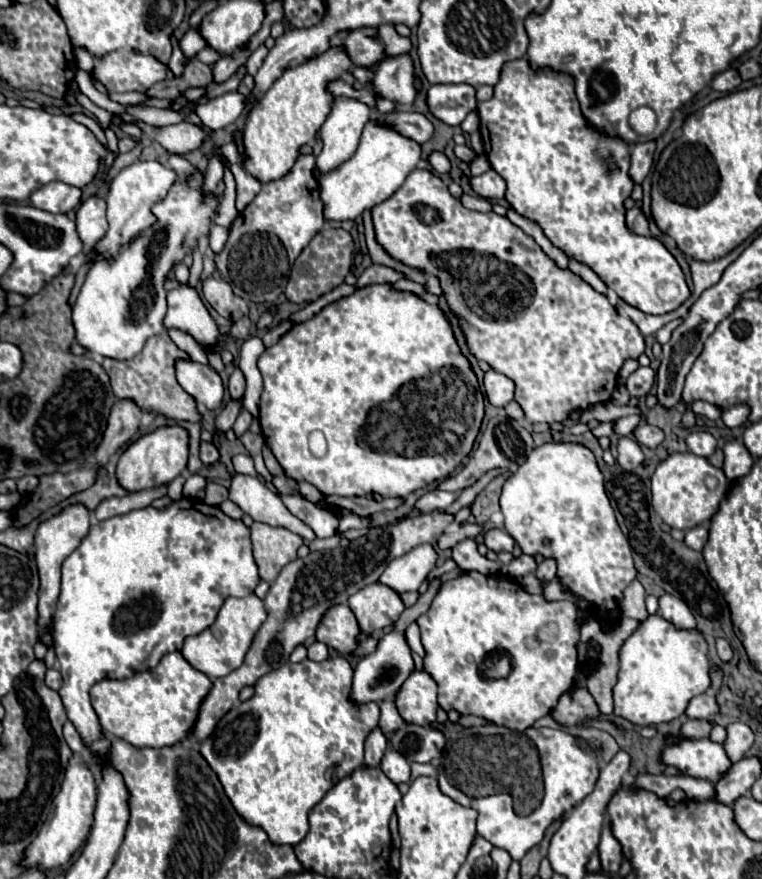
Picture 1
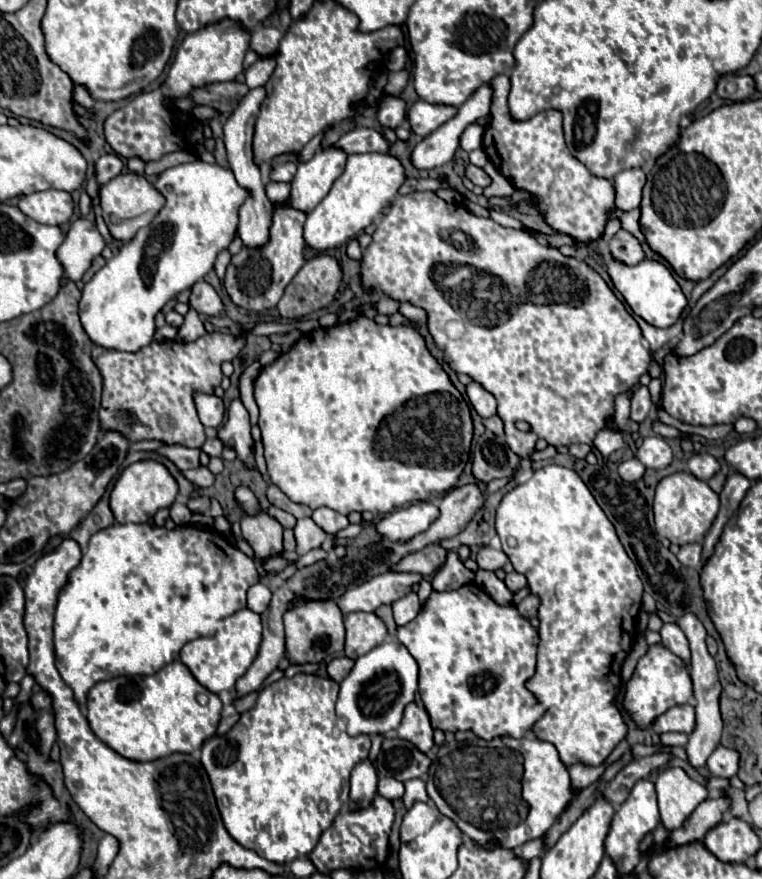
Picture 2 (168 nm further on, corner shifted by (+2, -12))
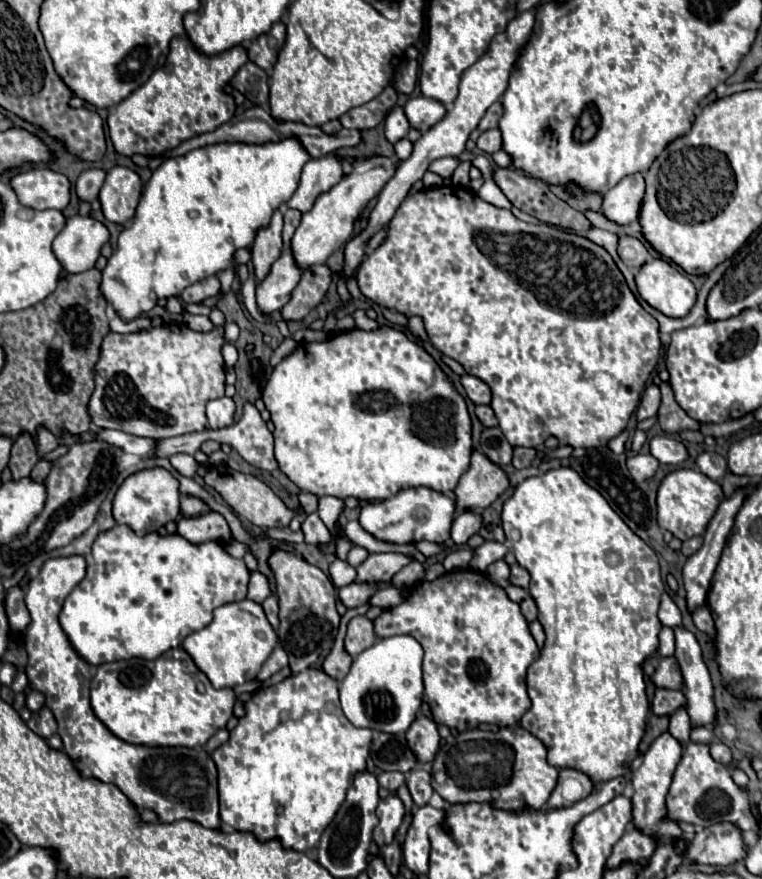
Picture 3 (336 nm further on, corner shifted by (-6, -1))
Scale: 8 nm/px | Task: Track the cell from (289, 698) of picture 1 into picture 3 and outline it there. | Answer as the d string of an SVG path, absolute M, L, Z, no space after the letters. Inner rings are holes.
M305 669L259 691L245 703L245 709L247 713L231 731L229 741L211 755L219 773L221 823L235 831L251 831L261 841L279 837L285 847L305 853L317 845L321 833L333 821L355 773L365 771L371 731L347 721L339 703L337 681L321 669ZM277 805L283 807L283 813L277 813Z

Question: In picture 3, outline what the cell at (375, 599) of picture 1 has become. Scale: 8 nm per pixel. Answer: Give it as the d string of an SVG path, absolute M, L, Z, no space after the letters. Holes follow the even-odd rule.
M357 615L347 623L347 633L345 633L345 651L351 657L357 657L361 651L369 649L375 643L375 631L373 623L365 615Z

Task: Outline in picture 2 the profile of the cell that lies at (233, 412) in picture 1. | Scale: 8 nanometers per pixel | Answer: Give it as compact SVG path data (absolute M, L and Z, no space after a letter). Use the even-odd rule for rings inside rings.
M213 432L211 434L207 434L207 440L205 440L205 444L201 446L209 456L221 456L221 452L223 452L223 440L219 440Z

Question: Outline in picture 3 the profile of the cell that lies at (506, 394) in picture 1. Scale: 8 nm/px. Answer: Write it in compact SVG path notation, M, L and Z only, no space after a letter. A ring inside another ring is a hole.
M463 375L461 377L461 385L463 385L467 397L475 405L489 405L489 401L491 401L491 389L481 379L477 379L473 375Z

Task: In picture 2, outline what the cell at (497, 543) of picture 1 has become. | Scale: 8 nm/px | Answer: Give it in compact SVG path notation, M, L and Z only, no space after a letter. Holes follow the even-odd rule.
M483 546L477 554L477 564L483 570L497 570L497 568L503 568L507 562L509 562L507 554L503 550L495 550L491 546Z

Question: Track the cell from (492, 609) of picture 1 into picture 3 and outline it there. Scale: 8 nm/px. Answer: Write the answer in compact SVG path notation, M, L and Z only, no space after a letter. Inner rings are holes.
M465 569L457 573L443 573L435 581L417 581L407 593L407 599L391 609L385 609L375 621L377 637L411 635L423 647L424 699L431 707L433 719L439 725L465 731L477 723L495 723L499 727L515 725L531 707L525 687L527 667L537 659L539 647L529 633L527 621L517 603L513 603L505 589L491 585L483 573Z

